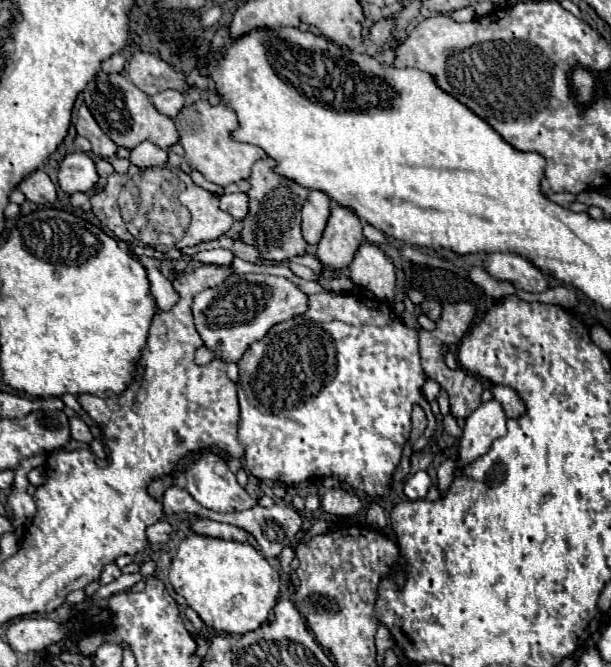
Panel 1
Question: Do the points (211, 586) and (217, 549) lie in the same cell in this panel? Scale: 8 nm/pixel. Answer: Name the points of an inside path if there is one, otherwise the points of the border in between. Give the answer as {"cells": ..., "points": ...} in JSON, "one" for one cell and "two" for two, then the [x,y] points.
{"cells":"one","points":[[213,568]]}

